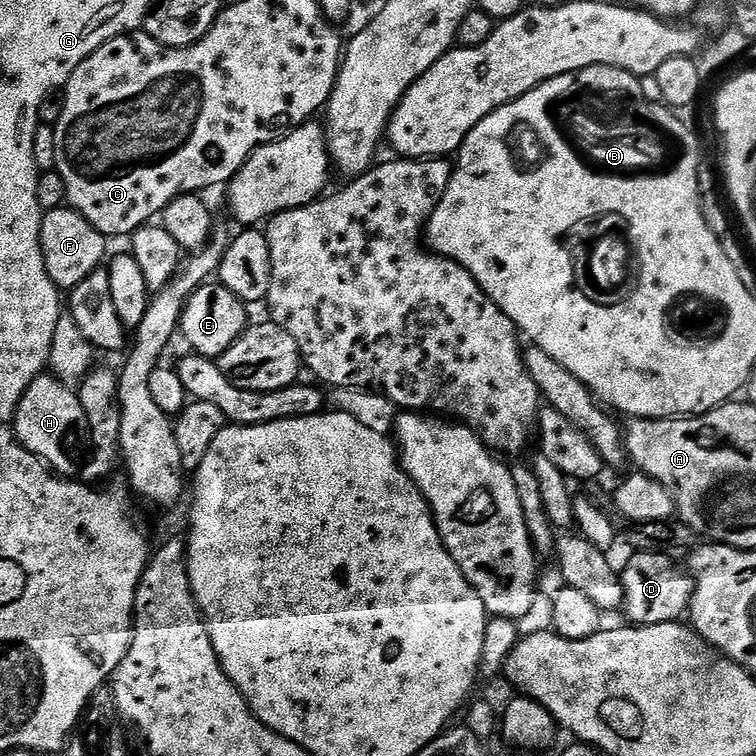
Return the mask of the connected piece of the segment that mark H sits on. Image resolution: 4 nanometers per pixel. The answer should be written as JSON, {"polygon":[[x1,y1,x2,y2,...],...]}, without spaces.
{"polygon":[[41,374,34,382,30,382,14,417,16,443,37,456,53,473,64,474,71,464,81,463,80,451,86,448,85,432,82,402,69,385,51,374]]}

